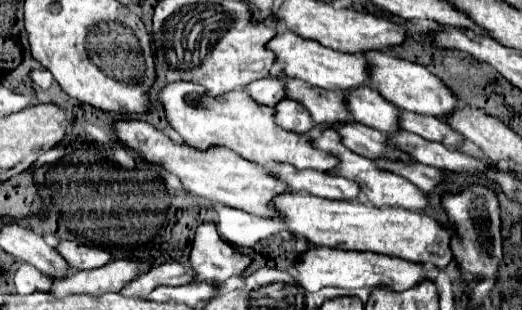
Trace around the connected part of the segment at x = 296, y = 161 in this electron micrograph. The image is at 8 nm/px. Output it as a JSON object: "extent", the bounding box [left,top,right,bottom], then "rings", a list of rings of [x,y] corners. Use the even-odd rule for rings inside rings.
{"extent":[159,82,337,170],"rings":[[[171,82],[161,88],[159,102],[165,112],[167,124],[183,136],[183,140],[197,148],[207,148],[211,144],[231,148],[233,152],[241,154],[249,162],[257,162],[261,166],[271,162],[287,162],[295,168],[313,168],[313,170],[333,170],[337,160],[321,150],[311,148],[307,136],[299,136],[295,132],[287,132],[283,128],[275,128],[271,120],[273,108],[255,104],[243,90],[227,92],[223,96],[211,98],[207,94],[199,94],[199,102],[193,104],[189,100],[193,84],[183,90],[183,82]]]}

